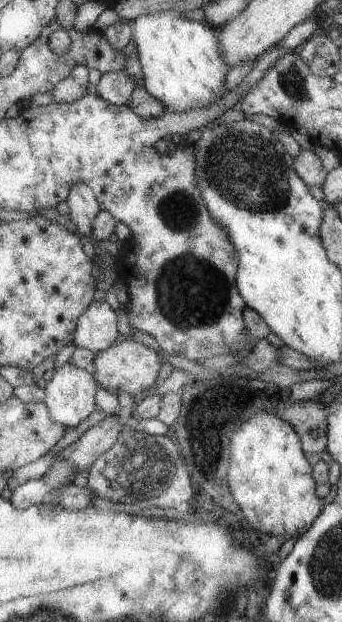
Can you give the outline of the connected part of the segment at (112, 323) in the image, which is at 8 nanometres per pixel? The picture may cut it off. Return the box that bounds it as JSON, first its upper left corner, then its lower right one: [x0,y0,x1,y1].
[72,301,117,353]

